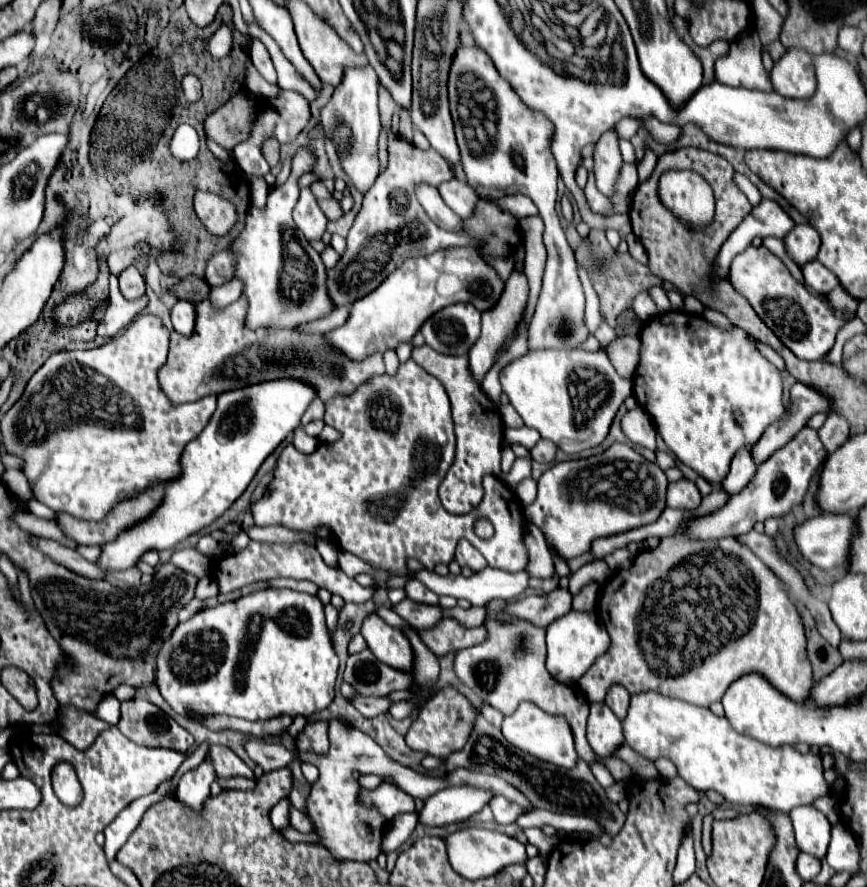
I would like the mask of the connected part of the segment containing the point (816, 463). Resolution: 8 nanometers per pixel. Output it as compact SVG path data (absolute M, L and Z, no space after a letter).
M804 427L792 441L788 441L782 449L778 449L768 461L764 461L758 467L756 475L742 489L742 493L732 495L728 499L728 503L722 509L718 509L716 513L706 515L702 519L694 519L694 523L690 523L690 527L686 527L684 531L698 539L736 537L736 535L750 531L756 521L764 521L768 517L782 517L782 515L790 513L794 505L802 503L802 499L810 487L810 479L814 477L818 467L822 467L826 455L828 453L818 437L818 431L812 427Z

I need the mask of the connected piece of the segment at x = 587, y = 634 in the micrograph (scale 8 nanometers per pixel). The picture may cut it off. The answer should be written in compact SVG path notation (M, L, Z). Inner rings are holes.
M576 611L562 615L546 629L546 643L548 643L548 661L546 667L554 675L554 679L560 679L564 683L576 683L594 663L598 655L602 655L610 647L610 635L600 623L598 615L594 611Z

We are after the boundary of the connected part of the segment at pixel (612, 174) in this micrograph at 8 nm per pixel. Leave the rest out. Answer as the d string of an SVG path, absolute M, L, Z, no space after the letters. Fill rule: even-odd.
M610 129L596 143L596 151L594 151L596 187L606 197L612 197L616 193L616 183L618 183L622 165L624 165L624 161L620 155L620 149L618 149L618 137L616 137L614 129Z

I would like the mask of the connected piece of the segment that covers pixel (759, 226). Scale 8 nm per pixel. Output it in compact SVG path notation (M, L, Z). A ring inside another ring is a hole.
M762 199L738 225L738 229L722 245L716 259L716 273L726 275L732 259L742 253L754 237L784 237L794 227L794 221L782 211L776 201Z

